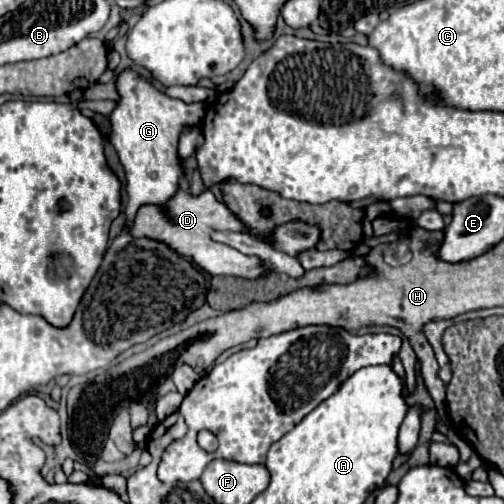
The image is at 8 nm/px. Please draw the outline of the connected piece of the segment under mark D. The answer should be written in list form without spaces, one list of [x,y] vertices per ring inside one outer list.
[[[179,190],[169,202],[167,202],[167,210],[159,210],[159,206],[143,206],[137,212],[135,222],[129,226],[129,232],[135,238],[147,236],[159,242],[167,242],[173,250],[177,250],[181,256],[193,260],[193,264],[197,264],[201,270],[209,272],[209,274],[217,274],[217,276],[239,276],[239,278],[247,278],[247,280],[255,280],[259,276],[267,276],[271,272],[271,266],[261,260],[259,256],[247,256],[237,252],[235,248],[215,242],[211,238],[211,232],[245,232],[251,234],[251,230],[237,220],[237,216],[233,216],[233,212],[229,212],[227,204],[219,202],[211,190],[207,190],[207,196],[191,196],[187,190]]]

